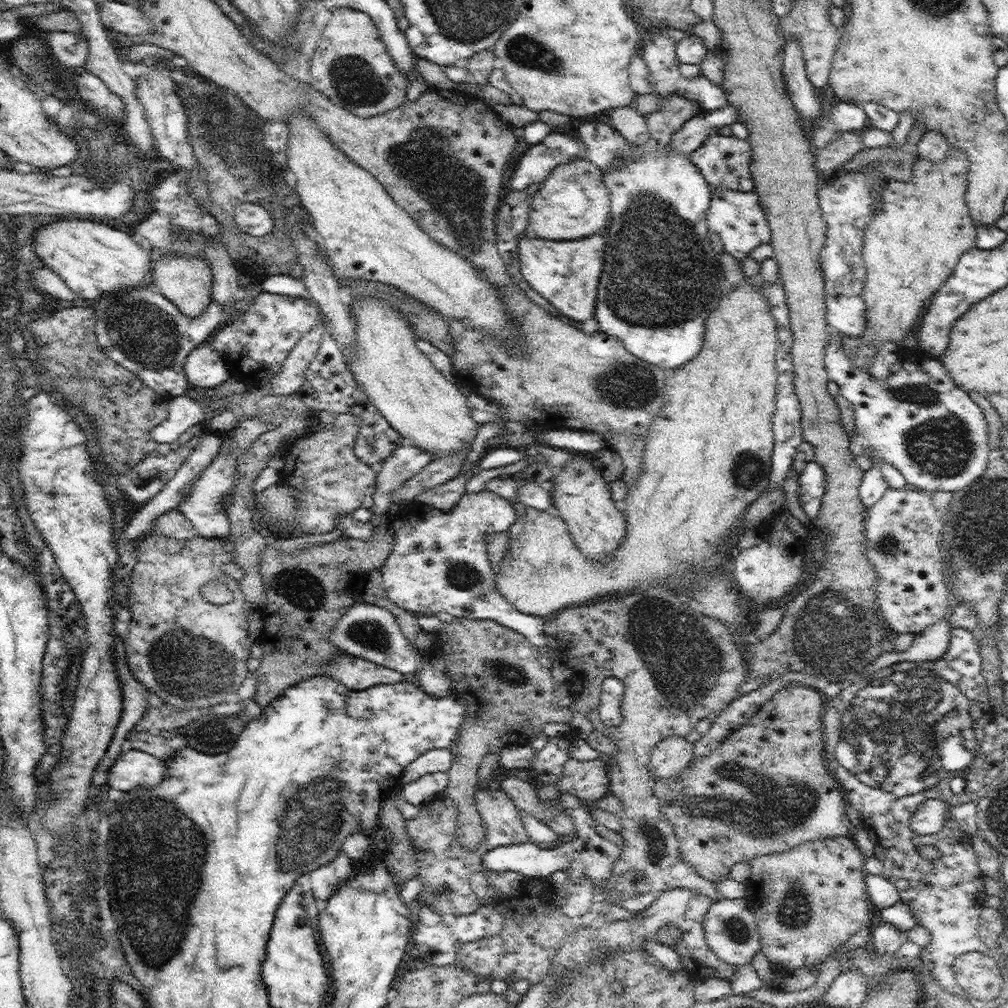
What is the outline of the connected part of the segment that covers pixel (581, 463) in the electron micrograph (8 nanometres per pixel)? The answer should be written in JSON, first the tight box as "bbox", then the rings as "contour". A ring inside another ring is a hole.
{"bbox":[550,453,627,562],"contour":[[[573,453],[573,459],[566,461],[550,480],[554,484],[551,487],[554,512],[564,520],[570,538],[580,548],[582,556],[596,558],[598,562],[612,556],[614,550],[620,548],[627,526],[626,516],[612,501],[611,486],[604,480],[601,471],[601,468],[584,459],[581,453]]]}

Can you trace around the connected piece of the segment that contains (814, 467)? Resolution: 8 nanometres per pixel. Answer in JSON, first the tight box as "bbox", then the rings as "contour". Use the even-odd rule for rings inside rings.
{"bbox":[798,461,826,522],"contour":[[[808,461],[802,464],[798,483],[800,484],[799,504],[808,519],[813,522],[820,512],[826,491],[825,472],[818,461]]]}

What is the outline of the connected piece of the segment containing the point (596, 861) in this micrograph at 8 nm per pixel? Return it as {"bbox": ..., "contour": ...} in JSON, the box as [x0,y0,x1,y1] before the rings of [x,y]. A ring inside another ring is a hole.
{"bbox":[483,791,621,891],"contour":[[[564,791],[560,792],[558,797],[563,806],[569,810],[569,816],[573,818],[577,830],[577,839],[558,843],[556,846],[538,846],[529,840],[526,843],[496,847],[483,854],[485,869],[498,872],[516,871],[521,872],[526,878],[541,880],[548,879],[557,870],[566,869],[577,883],[584,876],[590,879],[594,886],[597,882],[602,882],[603,889],[606,891],[606,881],[610,878],[613,864],[621,853],[620,845],[614,845],[607,838],[600,836],[600,833],[594,828],[591,814],[582,807],[577,794]]]}

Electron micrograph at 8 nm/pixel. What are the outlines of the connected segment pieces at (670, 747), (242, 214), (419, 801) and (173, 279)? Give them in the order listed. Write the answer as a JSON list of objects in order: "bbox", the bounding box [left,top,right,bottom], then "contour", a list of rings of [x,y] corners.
[{"bbox":[649,737,695,779],"contour":[[[666,737],[654,745],[649,772],[657,779],[678,777],[695,758],[695,746],[685,737]]]},{"bbox":[233,203,274,237],"contour":[[[240,203],[233,214],[233,219],[242,232],[254,237],[272,232],[274,226],[274,219],[270,216],[270,212],[252,203]]]},{"bbox":[401,772,448,806],"contour":[[[447,772],[426,774],[412,784],[401,785],[402,798],[414,806],[430,803],[436,796],[442,794],[448,786],[448,781]]]},{"bbox":[153,254,213,318],"contour":[[[161,254],[153,269],[153,278],[160,293],[173,302],[182,314],[190,318],[198,318],[207,311],[213,301],[210,289],[213,286],[211,266],[201,256],[183,256],[183,254]]]}]

